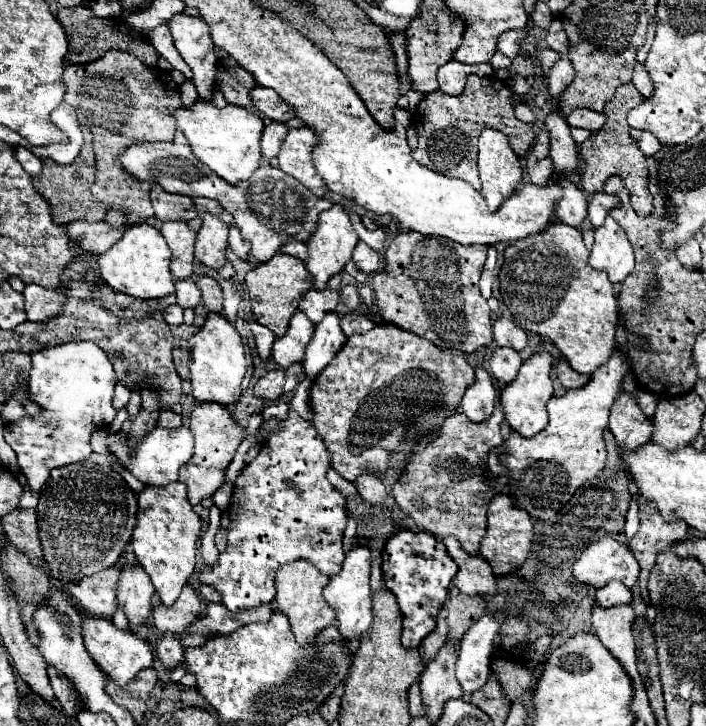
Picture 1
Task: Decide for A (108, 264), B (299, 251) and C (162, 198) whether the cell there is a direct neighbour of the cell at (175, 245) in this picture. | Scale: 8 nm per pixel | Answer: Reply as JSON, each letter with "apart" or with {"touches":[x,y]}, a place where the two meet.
{"A":{"touches":[169,250]},"B":"apart","C":{"touches":[172,220]}}

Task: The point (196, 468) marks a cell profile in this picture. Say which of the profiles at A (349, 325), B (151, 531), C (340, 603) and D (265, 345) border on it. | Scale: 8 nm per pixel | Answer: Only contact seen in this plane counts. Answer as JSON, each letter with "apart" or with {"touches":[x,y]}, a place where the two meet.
{"A":"apart","B":{"touches":[186,492]},"C":"apart","D":"apart"}

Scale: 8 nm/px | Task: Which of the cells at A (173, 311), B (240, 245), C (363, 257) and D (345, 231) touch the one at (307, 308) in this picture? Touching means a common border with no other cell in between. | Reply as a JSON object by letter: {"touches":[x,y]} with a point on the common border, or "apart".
{"A":"apart","B":"apart","C":"apart","D":{"touches":[326,284]}}

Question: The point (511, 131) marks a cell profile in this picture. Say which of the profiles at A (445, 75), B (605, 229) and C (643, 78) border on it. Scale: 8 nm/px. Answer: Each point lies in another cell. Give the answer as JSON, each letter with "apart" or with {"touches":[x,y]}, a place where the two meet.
{"A":{"touches":[465,84]},"B":"apart","C":"apart"}

